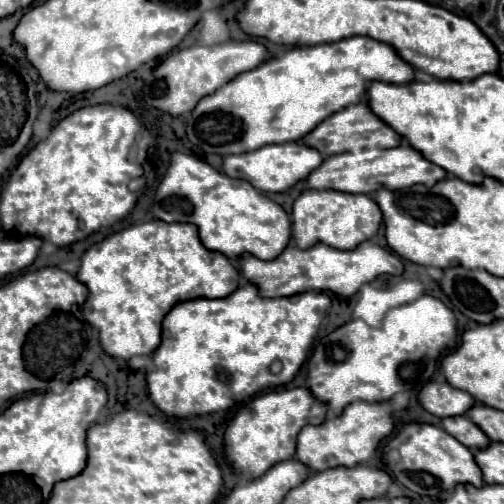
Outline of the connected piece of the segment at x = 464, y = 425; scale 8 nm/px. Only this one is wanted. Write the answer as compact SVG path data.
M451 416L443 418L443 428L457 438L463 446L475 450L475 448L485 448L489 444L489 438L475 426L467 416Z

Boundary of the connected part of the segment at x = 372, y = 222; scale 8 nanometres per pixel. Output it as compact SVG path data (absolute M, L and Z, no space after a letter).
M305 190L293 204L291 240L307 250L315 244L327 244L337 250L355 250L361 242L371 240L381 226L381 210L367 194L345 194L337 190Z

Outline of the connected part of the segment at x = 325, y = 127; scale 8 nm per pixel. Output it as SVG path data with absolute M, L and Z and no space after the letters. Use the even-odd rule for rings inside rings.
M359 102L353 106L347 106L329 118L325 118L315 130L311 130L305 138L303 144L315 148L323 158L333 156L333 154L343 154L343 152L355 152L355 150L365 150L365 148L395 148L403 144L403 138L393 132L387 124L383 124L367 104Z

